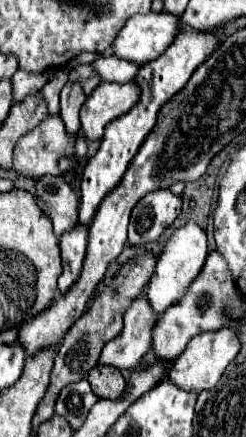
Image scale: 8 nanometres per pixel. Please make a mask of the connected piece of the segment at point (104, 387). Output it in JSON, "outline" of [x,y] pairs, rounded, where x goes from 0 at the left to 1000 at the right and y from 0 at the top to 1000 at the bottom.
{"outline":[[[398,831],[390,840],[374,840],[350,858],[374,895],[407,908],[407,913],[472,913],[504,899],[512,890],[512,872],[496,863],[496,854],[455,840],[455,835],[423,835]]]}

